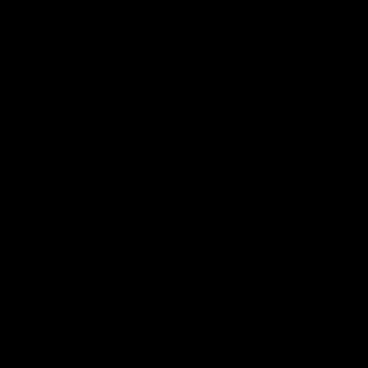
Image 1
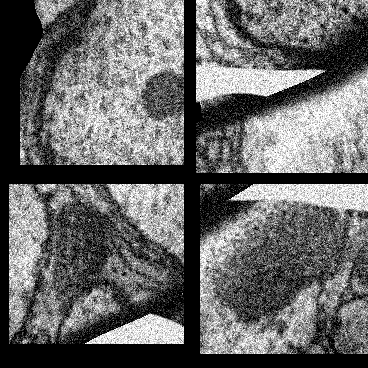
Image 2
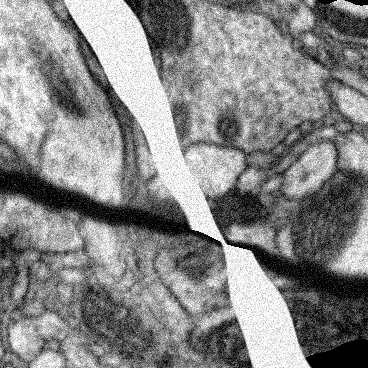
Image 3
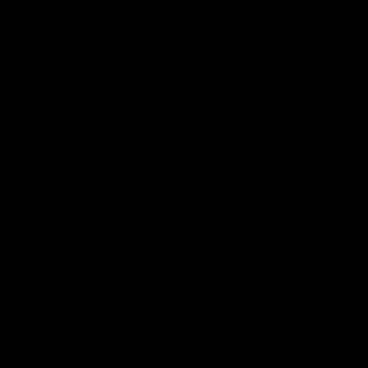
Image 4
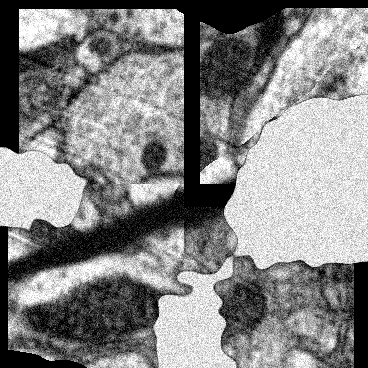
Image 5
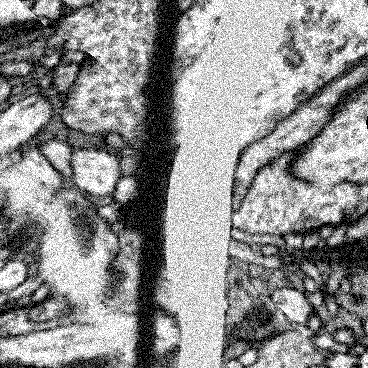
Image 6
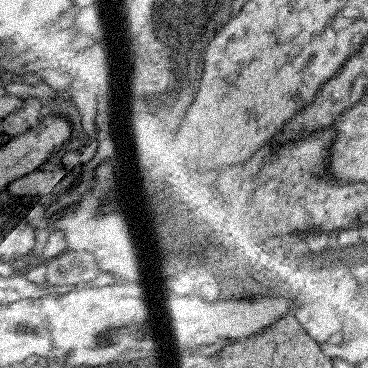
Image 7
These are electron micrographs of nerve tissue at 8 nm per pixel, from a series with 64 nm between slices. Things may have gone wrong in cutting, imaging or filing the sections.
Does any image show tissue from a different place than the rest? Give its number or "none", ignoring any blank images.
2

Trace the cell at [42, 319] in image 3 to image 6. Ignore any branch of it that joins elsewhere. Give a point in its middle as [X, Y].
[294, 306]

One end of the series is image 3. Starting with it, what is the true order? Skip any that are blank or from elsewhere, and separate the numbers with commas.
3, 5, 6, 7

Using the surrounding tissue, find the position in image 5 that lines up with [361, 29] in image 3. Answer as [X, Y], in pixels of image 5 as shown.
[28, 63]

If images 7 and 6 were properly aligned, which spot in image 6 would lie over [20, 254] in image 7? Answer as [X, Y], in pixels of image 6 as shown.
[8, 294]

